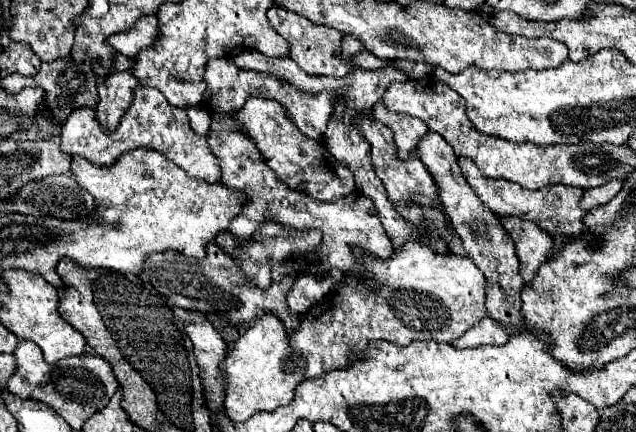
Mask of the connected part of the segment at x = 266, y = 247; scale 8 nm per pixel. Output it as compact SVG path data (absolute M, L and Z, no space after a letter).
M274 219L262 221L258 231L252 235L248 243L238 243L236 237L230 231L220 231L216 235L216 243L238 263L242 275L256 283L256 287L268 287L272 283L272 263L282 263L290 255L306 255L314 251L322 243L322 231L318 229L306 229L306 231L294 231L292 227L282 227L282 223Z

